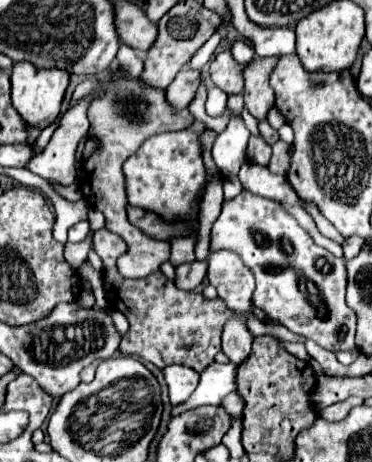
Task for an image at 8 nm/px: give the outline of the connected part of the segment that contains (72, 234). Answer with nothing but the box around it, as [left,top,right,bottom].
[69,222,89,242]

